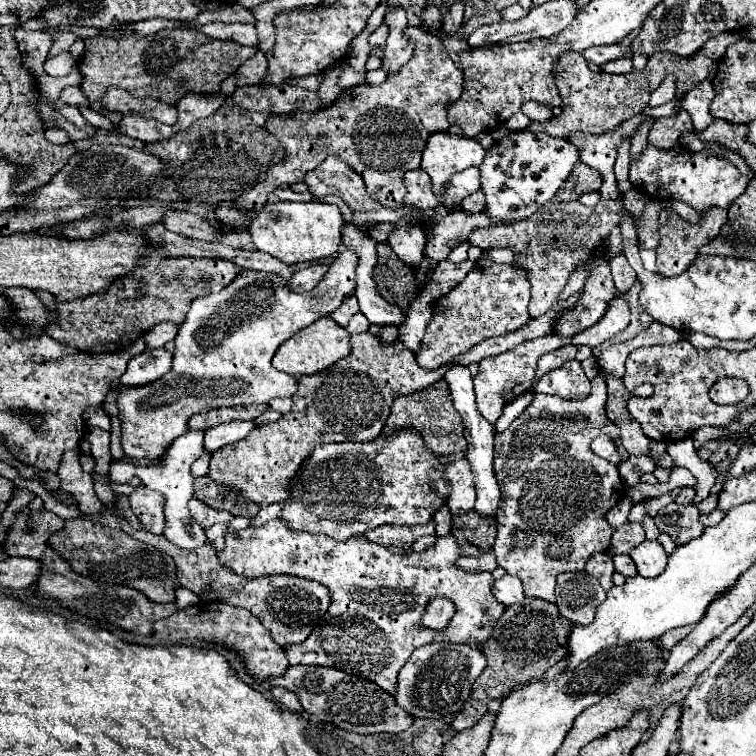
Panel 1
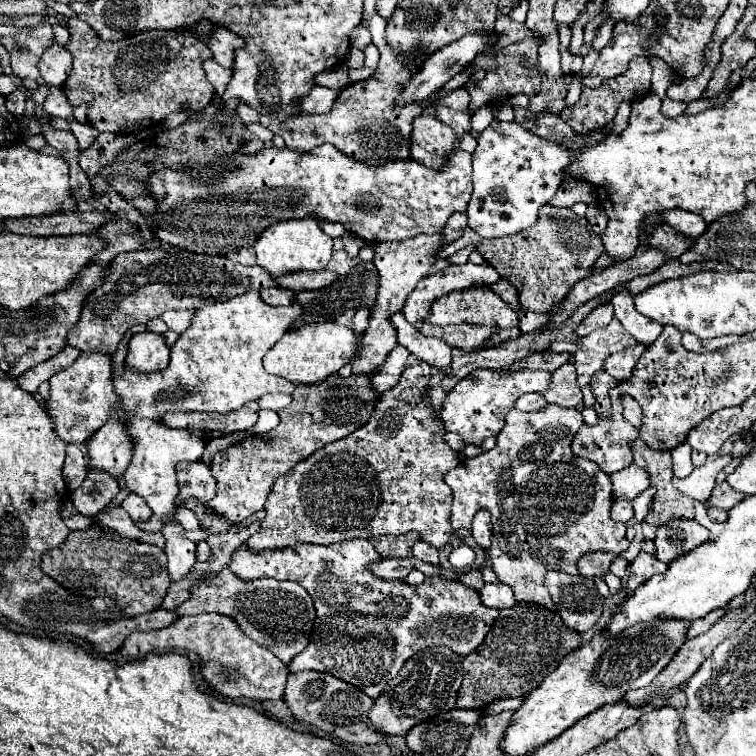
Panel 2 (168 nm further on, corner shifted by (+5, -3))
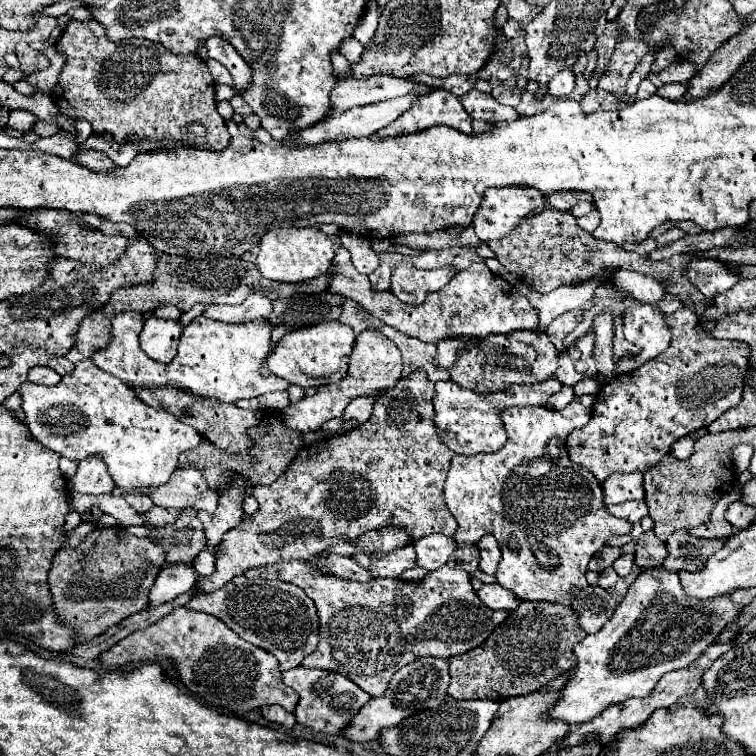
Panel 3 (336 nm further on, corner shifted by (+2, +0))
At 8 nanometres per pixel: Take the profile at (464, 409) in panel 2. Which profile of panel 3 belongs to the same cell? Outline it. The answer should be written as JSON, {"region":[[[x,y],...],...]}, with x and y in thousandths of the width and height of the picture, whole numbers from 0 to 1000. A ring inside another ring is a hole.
{"region":[[[725,501],[720,507],[709,507],[709,512],[683,509],[675,517],[661,517],[661,522],[630,522],[598,504],[579,504],[571,525],[574,533],[574,562],[579,578],[606,602],[632,602],[632,599],[653,599],[669,586],[669,570],[661,560],[661,538],[675,536],[722,536],[725,525],[738,520],[743,509],[735,501]]]}

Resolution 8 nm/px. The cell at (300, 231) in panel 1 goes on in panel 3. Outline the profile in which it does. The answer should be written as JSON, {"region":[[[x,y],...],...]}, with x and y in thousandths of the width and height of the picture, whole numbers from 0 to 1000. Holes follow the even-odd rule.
{"region":[[[421,300],[362,303],[352,308],[344,319],[339,351],[352,369],[373,372],[373,374],[402,374],[429,364],[439,353],[439,343],[442,343],[439,319]]]}

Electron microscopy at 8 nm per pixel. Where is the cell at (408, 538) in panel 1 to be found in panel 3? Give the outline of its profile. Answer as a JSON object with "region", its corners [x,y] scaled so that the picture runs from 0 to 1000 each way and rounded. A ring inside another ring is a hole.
{"region":[[[529,724],[529,729],[519,729],[519,734],[508,734],[508,739],[497,739],[489,750],[489,761],[500,763],[529,763],[537,753],[548,750],[550,729],[548,724]]]}

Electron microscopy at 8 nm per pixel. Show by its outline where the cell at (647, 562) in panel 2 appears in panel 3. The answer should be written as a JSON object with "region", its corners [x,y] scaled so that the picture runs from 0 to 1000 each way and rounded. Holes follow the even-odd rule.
{"region":[[[878,750],[847,755],[847,761],[831,776],[831,784],[817,800],[812,816],[788,840],[775,840],[775,845],[759,856],[765,882],[754,890],[754,901],[743,909],[741,914],[743,919],[735,935],[725,946],[730,951],[746,951],[749,956],[772,956],[794,946],[807,933],[825,930],[828,925],[836,922],[860,919],[868,903],[884,888],[905,885],[915,874],[921,874],[929,866],[931,856],[942,853],[950,845],[950,840],[976,819],[979,811],[981,806],[974,803],[966,787],[955,787],[947,792],[929,792],[929,795],[913,792],[897,769],[897,761],[881,755]]]}

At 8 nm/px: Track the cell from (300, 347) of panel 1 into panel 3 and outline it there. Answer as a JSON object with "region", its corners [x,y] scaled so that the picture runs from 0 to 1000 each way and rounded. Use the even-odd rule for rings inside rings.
{"region":[[[434,425],[413,433],[402,433],[386,440],[378,440],[362,459],[362,467],[354,472],[354,488],[357,493],[378,501],[386,509],[397,512],[423,512],[442,504],[450,504],[458,496],[460,488],[460,472],[466,467],[468,456],[468,438],[466,433]]]}

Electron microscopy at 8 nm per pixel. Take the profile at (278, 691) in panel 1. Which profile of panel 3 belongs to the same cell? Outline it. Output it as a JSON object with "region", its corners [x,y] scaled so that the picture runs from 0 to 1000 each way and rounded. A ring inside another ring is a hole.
{"region":[[[354,933],[354,935],[347,935],[344,943],[347,943],[347,948],[349,948],[352,954],[370,956],[370,959],[376,959],[376,962],[389,962],[389,959],[392,959],[389,946],[381,943],[381,940],[376,940],[370,933]]]}

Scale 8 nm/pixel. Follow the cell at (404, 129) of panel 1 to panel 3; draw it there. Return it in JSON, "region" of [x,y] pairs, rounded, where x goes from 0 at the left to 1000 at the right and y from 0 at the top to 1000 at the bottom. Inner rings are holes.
{"region":[[[619,120],[616,126],[608,128],[614,144],[624,157],[635,157],[643,163],[661,163],[661,160],[680,160],[688,152],[664,136],[659,136],[651,126],[635,123],[635,120]]]}

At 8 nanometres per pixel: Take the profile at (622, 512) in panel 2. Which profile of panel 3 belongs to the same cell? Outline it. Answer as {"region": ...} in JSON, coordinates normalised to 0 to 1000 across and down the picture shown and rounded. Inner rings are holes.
{"region":[[[831,663],[823,668],[810,668],[810,671],[802,668],[802,673],[804,673],[804,679],[810,679],[820,687],[828,687],[833,692],[847,692],[847,687],[857,681],[857,671],[852,663]]]}

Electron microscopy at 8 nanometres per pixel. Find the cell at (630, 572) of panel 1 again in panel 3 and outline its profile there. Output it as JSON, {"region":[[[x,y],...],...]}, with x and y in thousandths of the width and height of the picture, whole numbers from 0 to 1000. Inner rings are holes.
{"region":[[[831,731],[820,734],[820,739],[815,739],[815,745],[812,745],[812,753],[815,753],[815,758],[817,758],[820,763],[833,761],[836,750],[839,750],[839,734],[831,734]]]}

